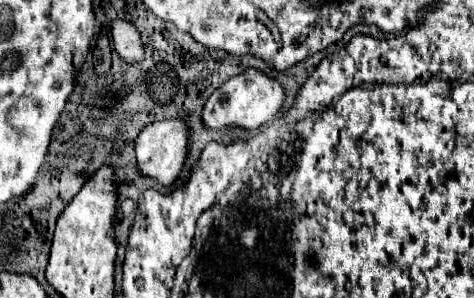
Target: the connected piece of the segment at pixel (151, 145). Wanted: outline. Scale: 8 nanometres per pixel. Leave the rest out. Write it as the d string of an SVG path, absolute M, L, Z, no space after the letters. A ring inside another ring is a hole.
M163 120L145 126L139 138L135 140L135 158L137 158L139 174L157 180L163 186L169 186L183 170L187 158L187 146L189 146L187 124L183 124L183 120Z

